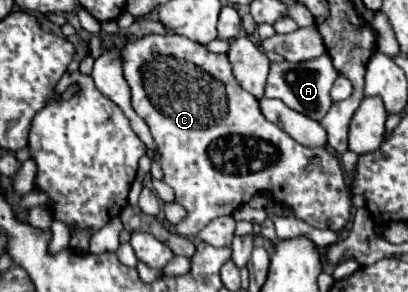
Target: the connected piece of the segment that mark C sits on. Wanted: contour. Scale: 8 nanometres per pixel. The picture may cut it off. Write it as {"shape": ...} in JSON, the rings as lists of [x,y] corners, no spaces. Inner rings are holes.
{"shape":[[[149,34],[123,44],[119,48],[119,56],[123,64],[123,76],[131,88],[131,106],[149,124],[159,146],[161,168],[165,174],[163,182],[175,190],[175,200],[187,210],[187,218],[175,226],[177,234],[187,238],[197,236],[205,224],[219,216],[233,214],[237,206],[247,204],[259,192],[269,192],[275,202],[287,204],[297,218],[315,228],[339,232],[345,226],[351,210],[351,194],[339,160],[325,148],[307,150],[279,126],[265,120],[257,98],[245,92],[231,74],[227,54],[213,54],[205,50],[205,46],[185,36]],[[307,156],[309,160],[319,162],[317,170],[307,172]]]}

